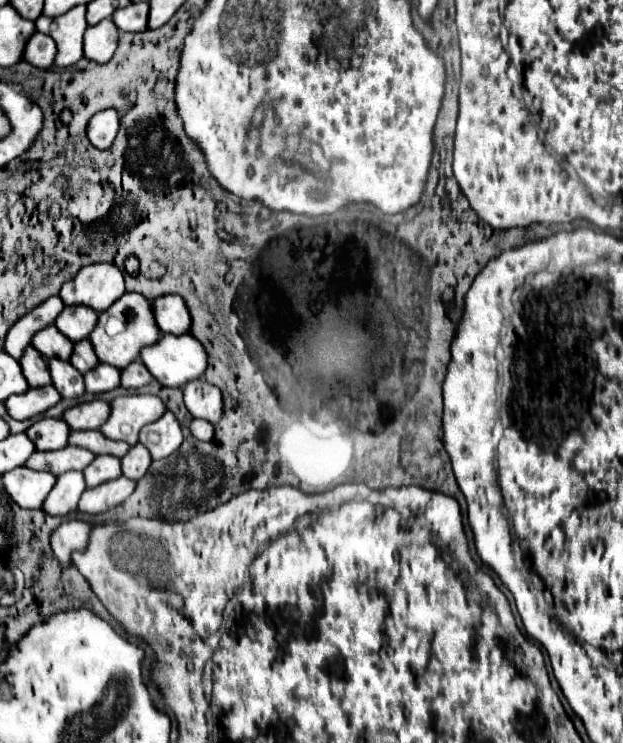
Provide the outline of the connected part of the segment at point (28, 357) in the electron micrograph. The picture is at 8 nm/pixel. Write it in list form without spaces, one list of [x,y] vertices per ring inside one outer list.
[[[28,346],[24,356],[20,358],[20,368],[22,368],[22,374],[30,388],[40,388],[40,386],[50,384],[48,360],[44,356],[40,356],[40,352],[34,350],[32,346]]]

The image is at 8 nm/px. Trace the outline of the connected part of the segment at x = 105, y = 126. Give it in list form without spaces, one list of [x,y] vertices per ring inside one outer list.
[[[108,108],[108,110],[102,110],[92,116],[92,120],[88,122],[88,128],[86,128],[86,136],[92,146],[106,150],[114,142],[118,126],[120,126],[118,112]]]

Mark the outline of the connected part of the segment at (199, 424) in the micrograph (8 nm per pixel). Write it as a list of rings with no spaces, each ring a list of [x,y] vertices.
[[[192,420],[192,422],[190,422],[190,432],[192,432],[194,438],[198,438],[198,440],[202,440],[202,442],[212,440],[212,436],[214,436],[214,428],[212,428],[212,424],[206,422],[206,420]]]

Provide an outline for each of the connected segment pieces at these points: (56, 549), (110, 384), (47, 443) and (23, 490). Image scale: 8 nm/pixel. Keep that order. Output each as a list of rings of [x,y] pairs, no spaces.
[[[66,520],[52,532],[50,546],[52,546],[52,552],[62,566],[70,566],[70,554],[74,550],[84,550],[86,548],[90,528],[92,528],[90,522]]]
[[[98,364],[96,368],[84,374],[84,384],[86,384],[86,392],[90,394],[110,392],[120,386],[120,370],[110,364]]]
[[[42,418],[26,430],[26,436],[34,442],[36,450],[56,450],[64,448],[68,442],[70,428],[60,418]]]
[[[26,466],[14,468],[6,474],[2,474],[2,484],[8,496],[20,506],[20,508],[42,508],[44,498],[56,484],[56,476],[50,472],[36,472]]]

